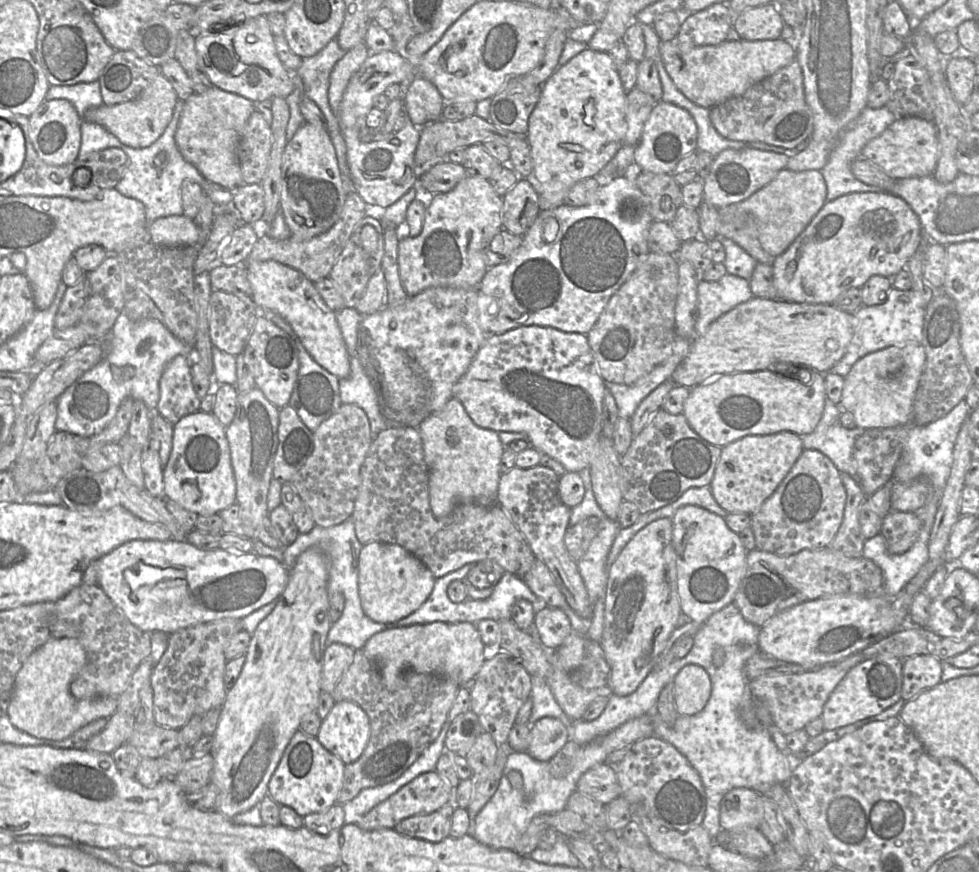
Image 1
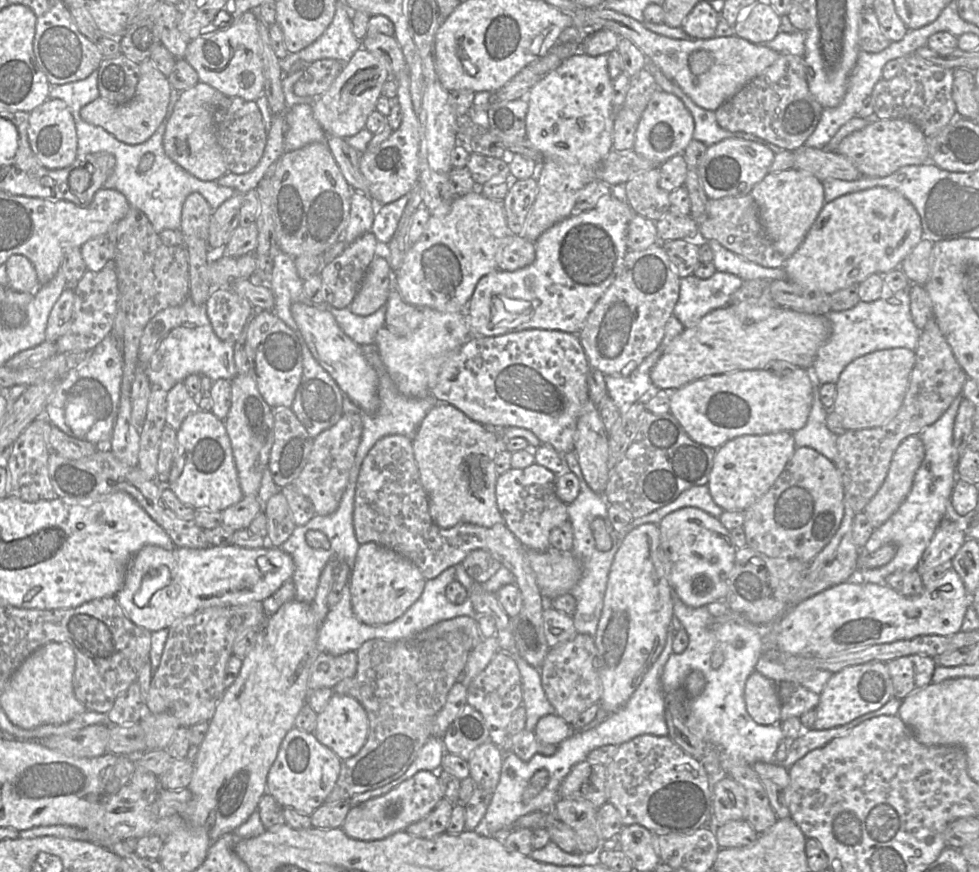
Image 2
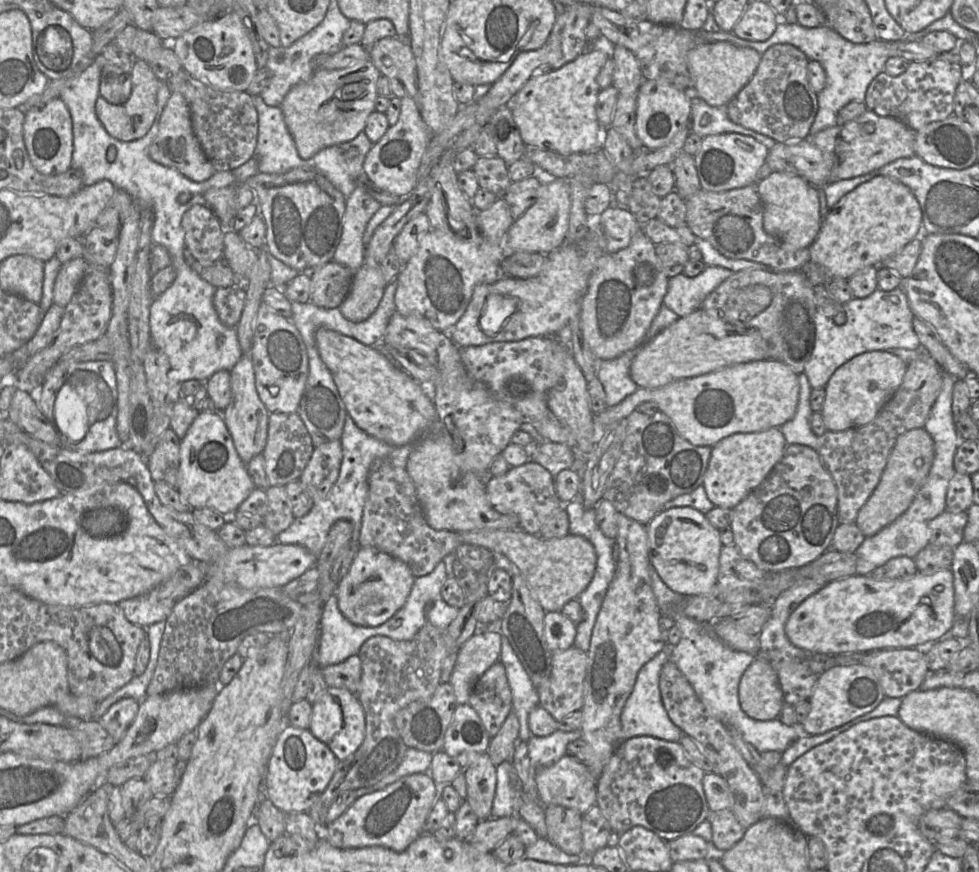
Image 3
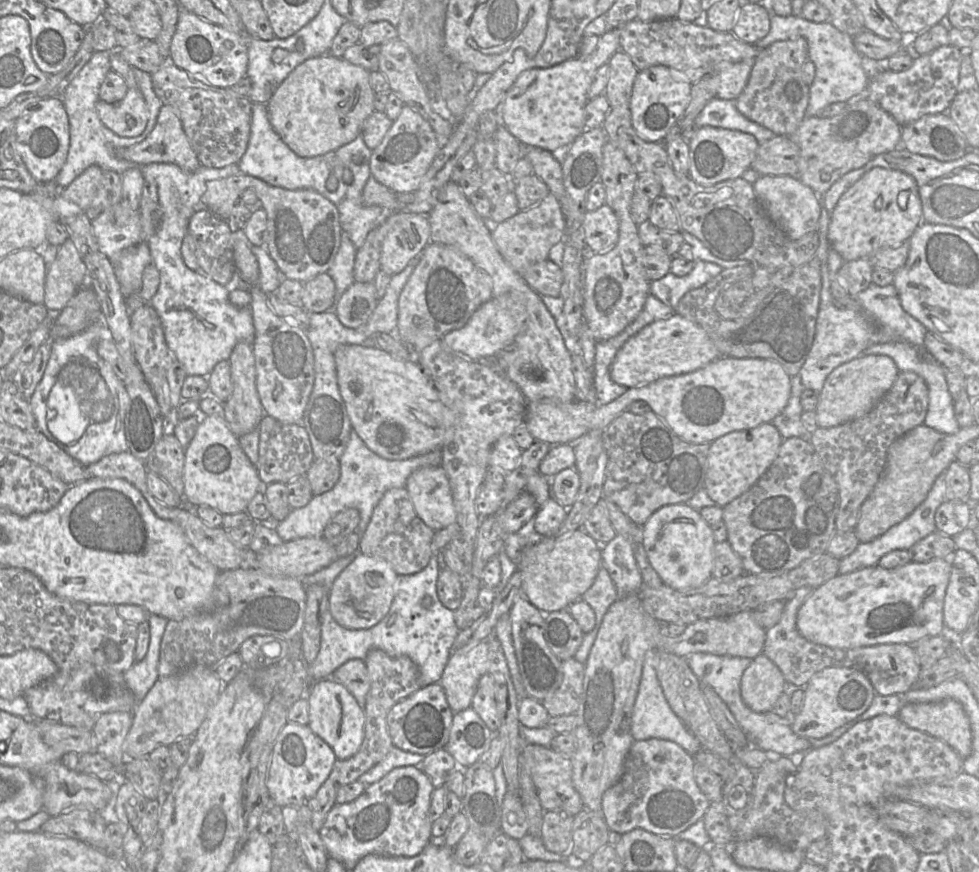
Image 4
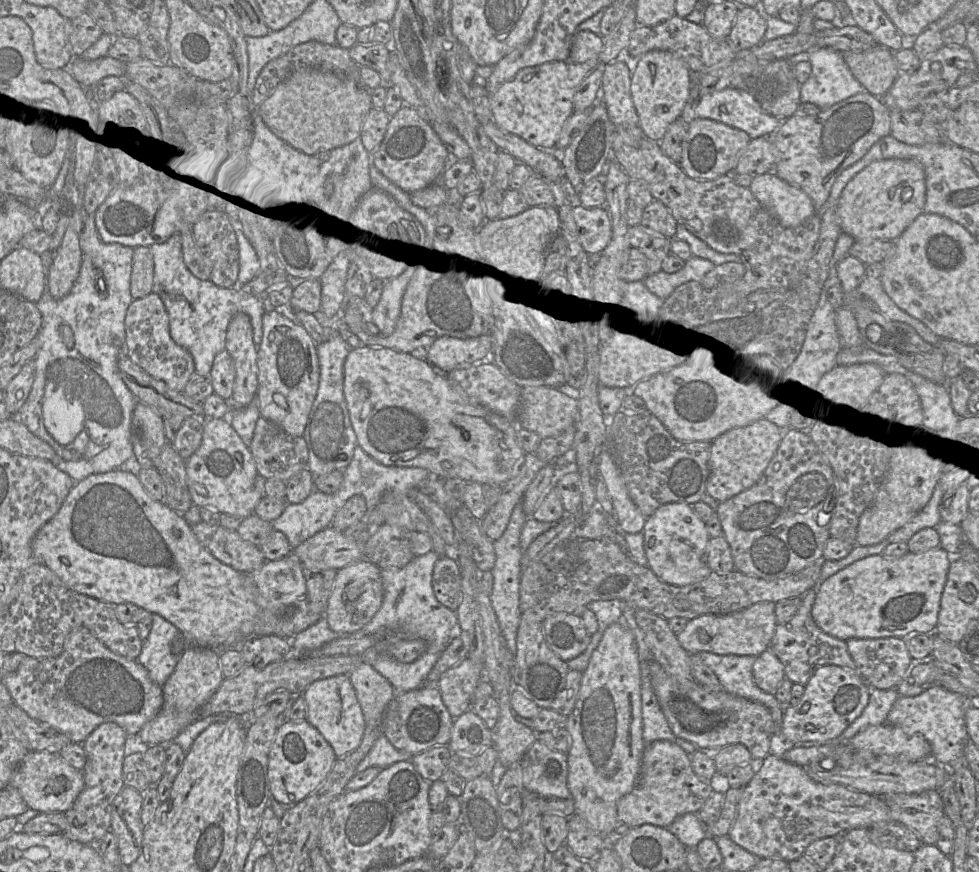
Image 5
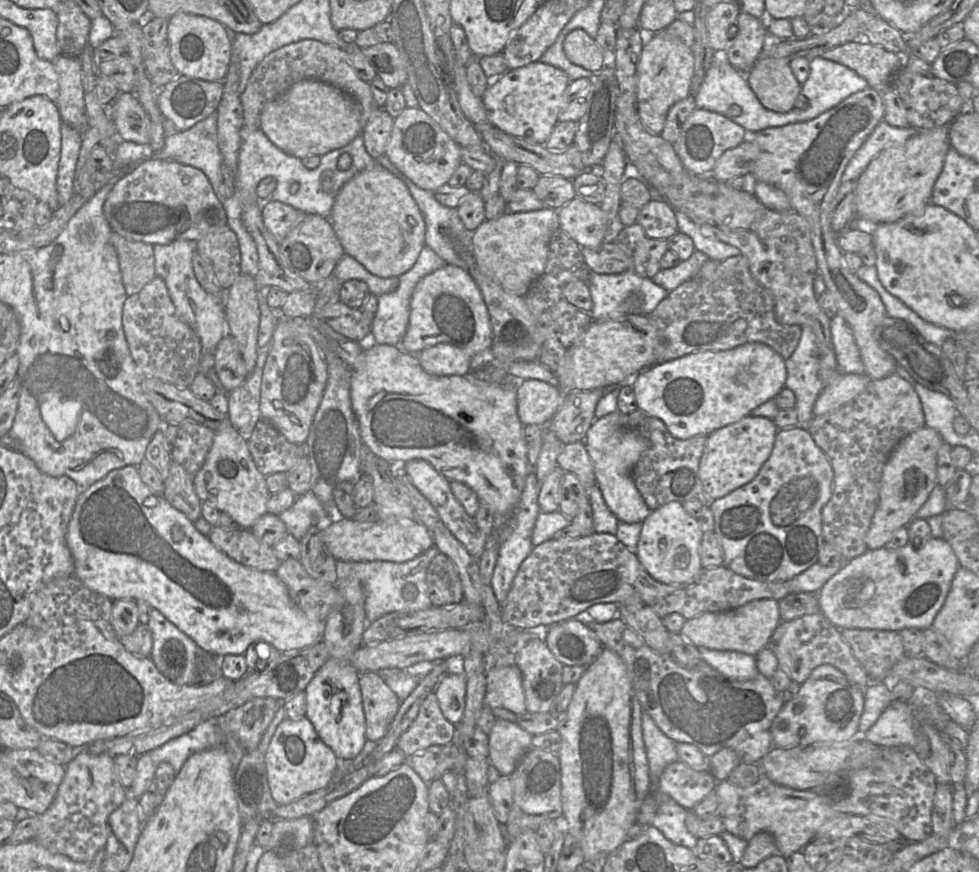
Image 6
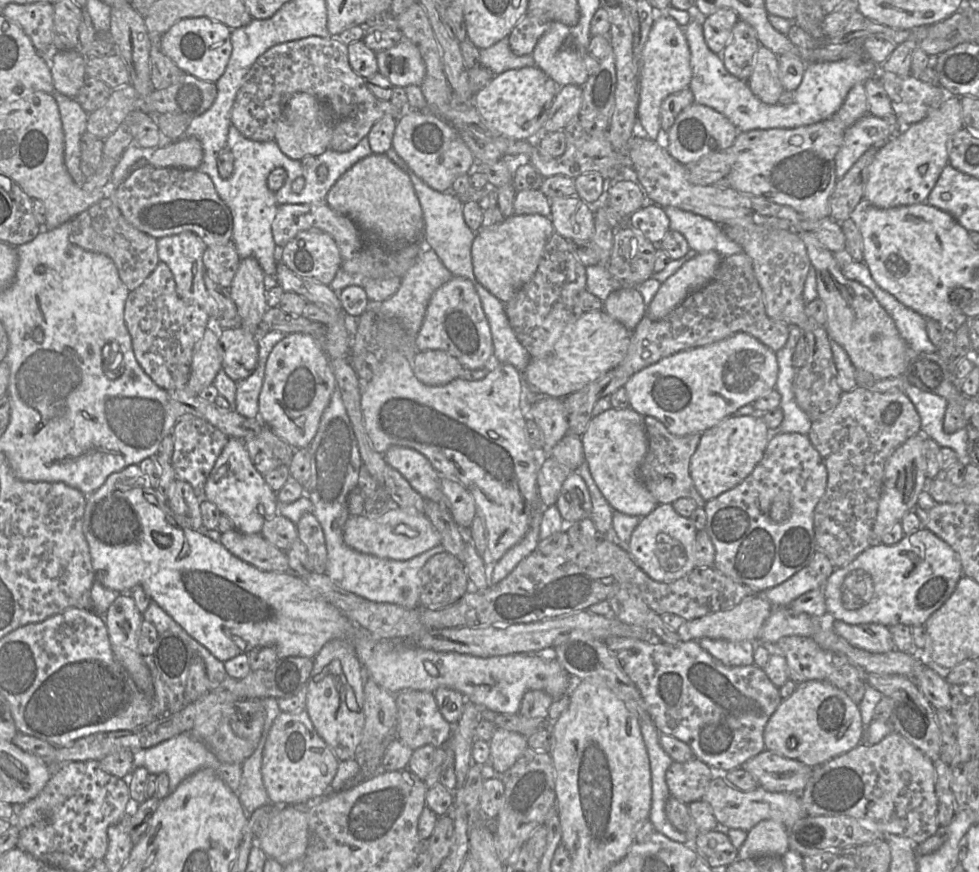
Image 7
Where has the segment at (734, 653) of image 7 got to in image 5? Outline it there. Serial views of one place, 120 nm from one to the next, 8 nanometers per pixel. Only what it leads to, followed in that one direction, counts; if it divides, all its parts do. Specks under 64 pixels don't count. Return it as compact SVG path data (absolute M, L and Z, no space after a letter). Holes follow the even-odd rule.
M700 652L696 655L699 655L701 661L713 671L724 691L763 704L776 725L775 734L780 733L784 706L773 694L762 691L755 684L752 667L756 657L710 652Z

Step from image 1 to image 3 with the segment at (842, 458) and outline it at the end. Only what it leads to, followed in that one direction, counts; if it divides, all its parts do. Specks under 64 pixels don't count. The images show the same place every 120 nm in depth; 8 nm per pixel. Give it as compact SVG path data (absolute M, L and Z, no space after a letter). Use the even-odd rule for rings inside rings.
M804 372L798 375L799 378L799 398L795 416L784 423L782 431L787 444L801 444L809 446L815 450L819 449L819 436L813 433L810 427L810 394L812 387Z

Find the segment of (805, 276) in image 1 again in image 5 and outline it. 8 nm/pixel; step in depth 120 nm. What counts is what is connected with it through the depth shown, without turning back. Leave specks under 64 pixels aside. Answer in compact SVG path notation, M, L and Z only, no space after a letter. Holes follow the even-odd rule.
M897 158L875 161L849 181L837 202L841 232L849 234L859 242L895 241L924 212L925 203L925 172L920 162Z

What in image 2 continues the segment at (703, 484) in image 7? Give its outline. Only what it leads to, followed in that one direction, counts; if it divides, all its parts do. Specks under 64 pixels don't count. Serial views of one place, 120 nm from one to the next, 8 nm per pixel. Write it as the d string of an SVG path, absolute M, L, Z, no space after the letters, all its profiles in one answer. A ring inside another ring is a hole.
M788 431L742 435L727 441L714 455L707 483L712 499L723 511L745 511L772 487L795 449L793 434Z

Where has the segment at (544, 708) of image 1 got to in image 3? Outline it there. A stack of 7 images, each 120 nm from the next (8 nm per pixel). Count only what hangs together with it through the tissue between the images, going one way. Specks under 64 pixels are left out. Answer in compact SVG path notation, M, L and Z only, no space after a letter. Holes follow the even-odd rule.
M502 634L499 661L505 667L512 694L512 709L519 720L519 741L527 741L531 737L528 717L530 712L539 705L538 690L533 685L508 639Z

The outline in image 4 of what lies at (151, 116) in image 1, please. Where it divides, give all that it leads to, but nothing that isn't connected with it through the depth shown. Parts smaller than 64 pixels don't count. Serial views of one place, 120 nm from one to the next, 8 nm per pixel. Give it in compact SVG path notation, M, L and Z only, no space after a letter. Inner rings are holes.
M129 88L120 102L99 100L97 111L103 124L121 137L141 135L148 125L148 109L139 88Z

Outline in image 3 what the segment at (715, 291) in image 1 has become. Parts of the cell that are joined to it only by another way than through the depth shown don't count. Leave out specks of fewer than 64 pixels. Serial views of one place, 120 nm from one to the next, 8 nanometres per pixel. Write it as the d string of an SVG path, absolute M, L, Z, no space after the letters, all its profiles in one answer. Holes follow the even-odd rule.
M706 266L696 277L679 274L669 278L663 304L679 317L701 309L706 297L734 272L720 266Z

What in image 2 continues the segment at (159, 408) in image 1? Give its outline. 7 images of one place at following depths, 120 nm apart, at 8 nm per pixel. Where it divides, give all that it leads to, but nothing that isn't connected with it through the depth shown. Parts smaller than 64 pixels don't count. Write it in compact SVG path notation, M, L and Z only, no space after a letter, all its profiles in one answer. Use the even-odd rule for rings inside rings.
M184 382L177 383L167 392L166 425L176 432L183 421L200 410L198 400L187 390Z

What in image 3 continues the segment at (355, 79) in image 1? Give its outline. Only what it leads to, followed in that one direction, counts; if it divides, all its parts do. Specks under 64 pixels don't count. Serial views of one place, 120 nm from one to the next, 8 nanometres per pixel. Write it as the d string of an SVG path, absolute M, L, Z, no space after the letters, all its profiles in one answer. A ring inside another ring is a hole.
M368 59L339 70L316 69L307 81L290 89L279 108L302 159L308 160L327 147L349 142L364 131L368 117L375 111L375 101L378 97L376 83L380 75Z

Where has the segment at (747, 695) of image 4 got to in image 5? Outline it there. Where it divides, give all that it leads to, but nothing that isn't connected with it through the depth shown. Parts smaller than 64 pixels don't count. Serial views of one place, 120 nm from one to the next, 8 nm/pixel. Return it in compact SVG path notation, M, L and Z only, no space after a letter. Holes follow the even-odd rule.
M769 649L756 657L752 674L757 687L770 694L773 694L786 678L783 665Z

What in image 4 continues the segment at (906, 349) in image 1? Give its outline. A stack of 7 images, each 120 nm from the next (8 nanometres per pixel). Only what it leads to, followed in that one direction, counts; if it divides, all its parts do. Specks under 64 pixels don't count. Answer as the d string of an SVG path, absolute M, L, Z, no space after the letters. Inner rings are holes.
M862 355L836 367L826 378L815 409L820 428L838 426L869 413L893 386L899 370L888 356Z

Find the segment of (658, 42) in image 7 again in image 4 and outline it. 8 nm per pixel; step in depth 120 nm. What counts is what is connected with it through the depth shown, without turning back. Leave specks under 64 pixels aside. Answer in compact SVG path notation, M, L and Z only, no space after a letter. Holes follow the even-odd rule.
M663 65L638 71L629 102L632 125L637 134L648 142L663 142L690 102L691 83L681 80L678 72Z

